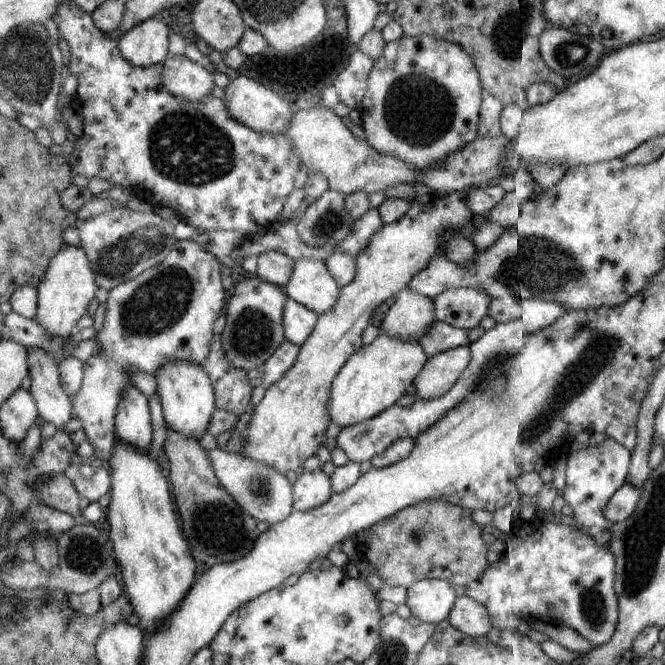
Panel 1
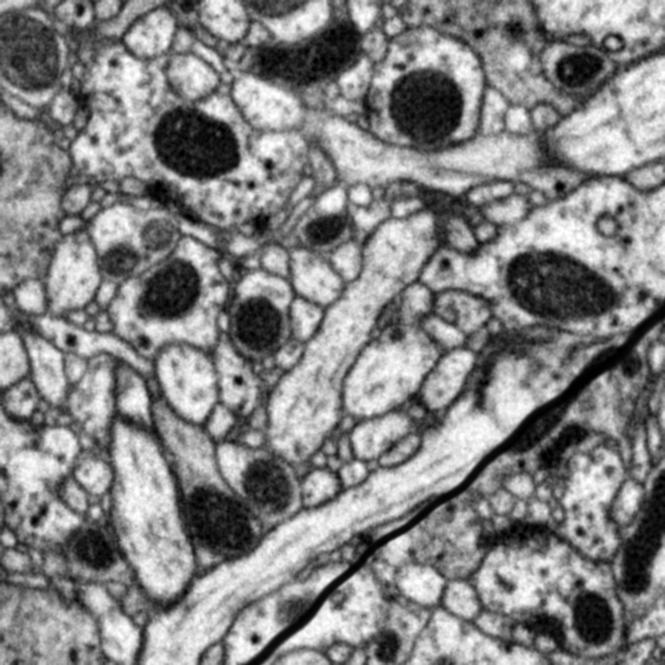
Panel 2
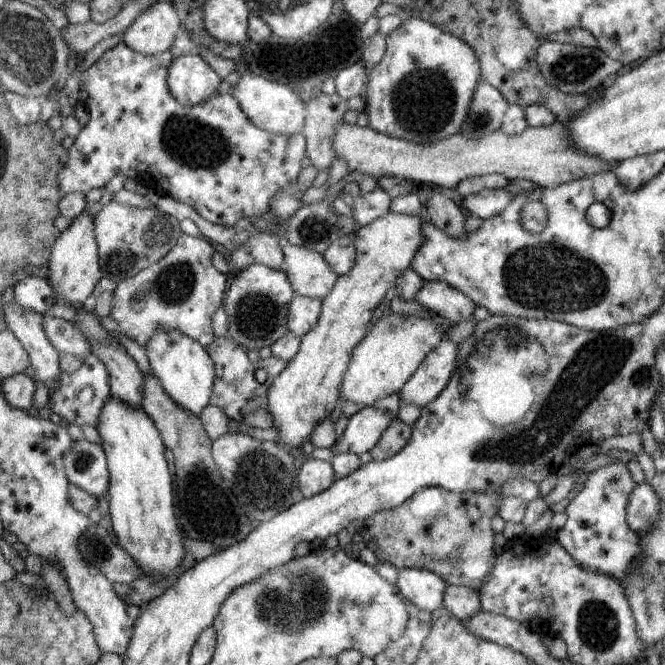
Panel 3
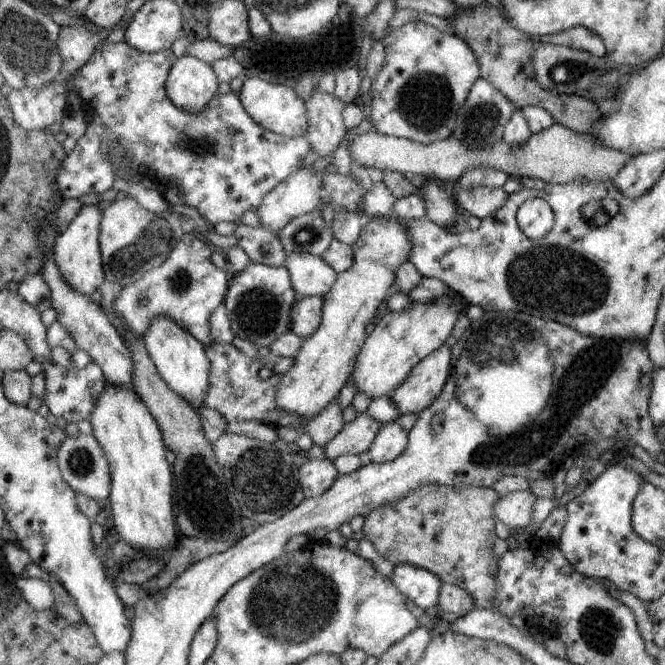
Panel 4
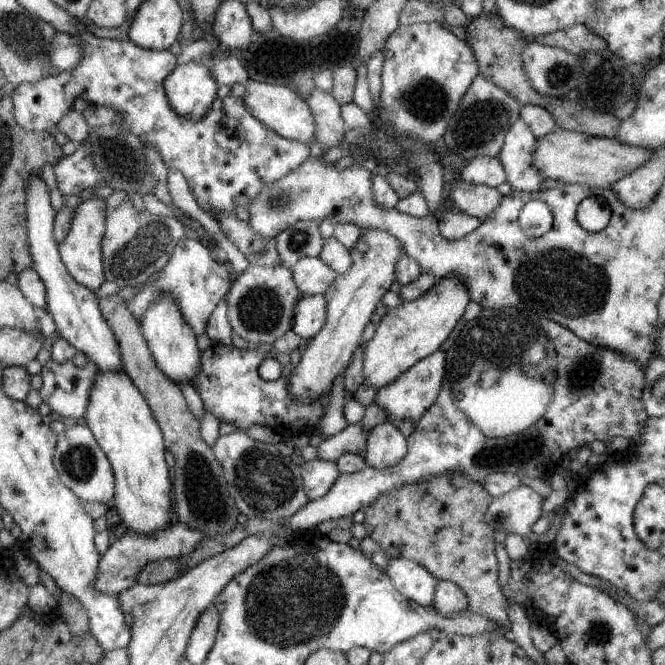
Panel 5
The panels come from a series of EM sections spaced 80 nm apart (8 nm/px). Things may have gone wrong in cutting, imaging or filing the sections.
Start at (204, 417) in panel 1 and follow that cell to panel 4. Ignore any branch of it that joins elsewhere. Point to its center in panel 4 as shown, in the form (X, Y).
(181, 358)

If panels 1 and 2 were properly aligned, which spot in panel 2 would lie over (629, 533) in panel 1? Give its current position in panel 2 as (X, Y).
(625, 538)

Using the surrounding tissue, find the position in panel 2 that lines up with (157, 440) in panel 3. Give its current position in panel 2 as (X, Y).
(160, 444)

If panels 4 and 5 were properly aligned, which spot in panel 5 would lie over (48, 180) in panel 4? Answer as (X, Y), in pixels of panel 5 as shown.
(48, 180)

